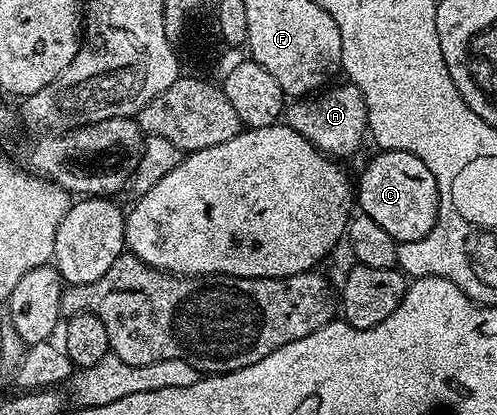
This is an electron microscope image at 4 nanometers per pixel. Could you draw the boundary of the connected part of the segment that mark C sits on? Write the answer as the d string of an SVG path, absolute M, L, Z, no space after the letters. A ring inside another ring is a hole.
M383 149L375 154L363 167L358 181L356 177L357 208L399 243L424 239L424 235L432 231L438 214L436 175L408 151Z

